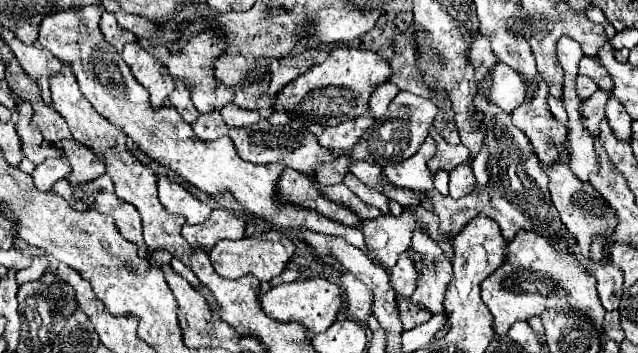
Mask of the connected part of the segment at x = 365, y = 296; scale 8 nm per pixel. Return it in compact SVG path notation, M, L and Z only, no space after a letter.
M343 273L341 283L346 290L346 314L354 320L366 322L372 316L374 294L368 286L364 286L354 274Z

